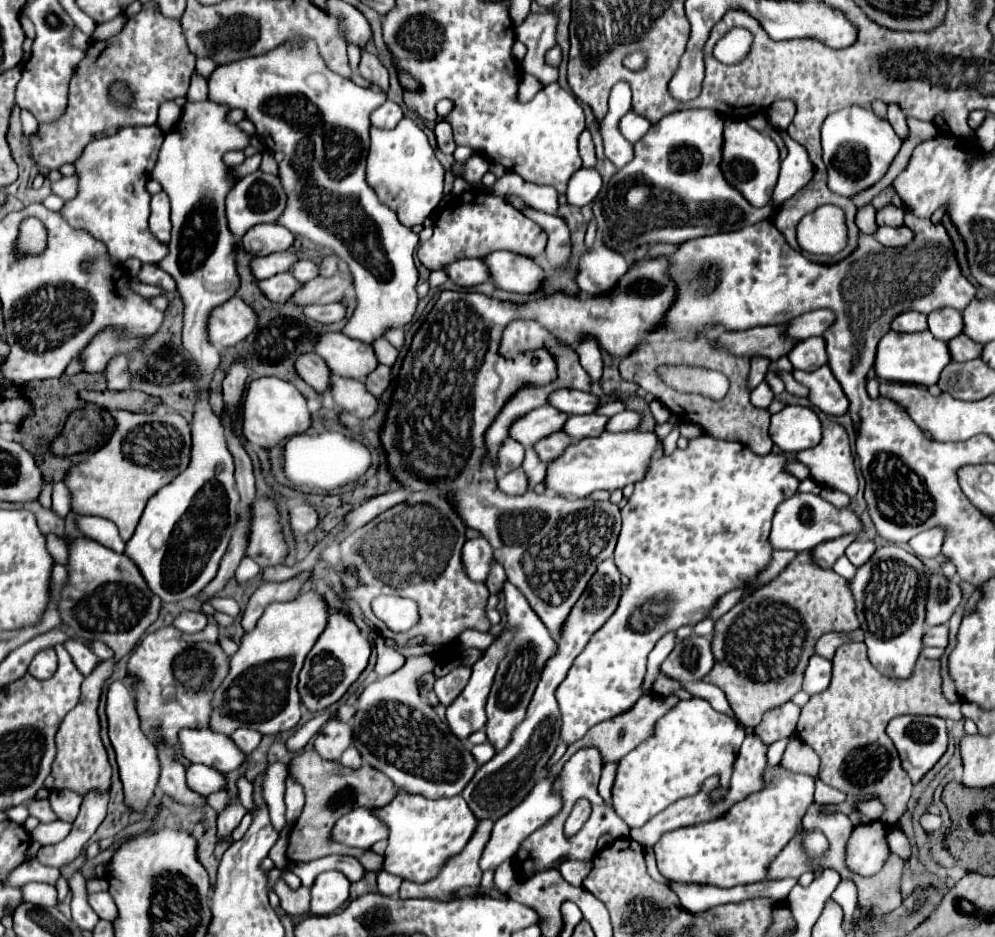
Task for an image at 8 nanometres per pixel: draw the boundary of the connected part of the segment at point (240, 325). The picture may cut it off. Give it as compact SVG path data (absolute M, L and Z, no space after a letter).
M231 297L229 301L225 301L225 305L219 305L209 315L207 337L211 345L215 345L217 349L225 349L243 341L255 325L257 317L253 309L239 297Z

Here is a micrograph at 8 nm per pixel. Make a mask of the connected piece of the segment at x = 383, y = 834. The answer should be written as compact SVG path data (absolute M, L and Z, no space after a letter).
M353 809L343 815L331 829L331 841L347 847L370 849L377 841L387 839L389 830L385 824L373 817L371 809Z

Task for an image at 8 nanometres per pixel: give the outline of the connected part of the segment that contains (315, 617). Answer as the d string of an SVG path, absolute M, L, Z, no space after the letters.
M317 593L297 595L285 603L271 603L255 629L241 637L237 653L229 657L229 673L219 689L213 691L209 729L225 735L237 729L253 729L261 735L291 731L301 719L297 675L325 625L327 605Z

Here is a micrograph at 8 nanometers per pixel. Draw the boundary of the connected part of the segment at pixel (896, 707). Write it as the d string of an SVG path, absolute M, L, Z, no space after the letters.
M845 643L833 657L831 685L803 705L796 733L821 757L819 779L823 783L843 791L847 797L873 795L885 807L879 817L881 823L895 825L907 807L913 785L901 767L893 741L885 733L887 723L897 715L935 715L961 721L959 709L961 703L949 703L941 693L937 659L919 659L909 679L887 679L869 663L863 643Z

